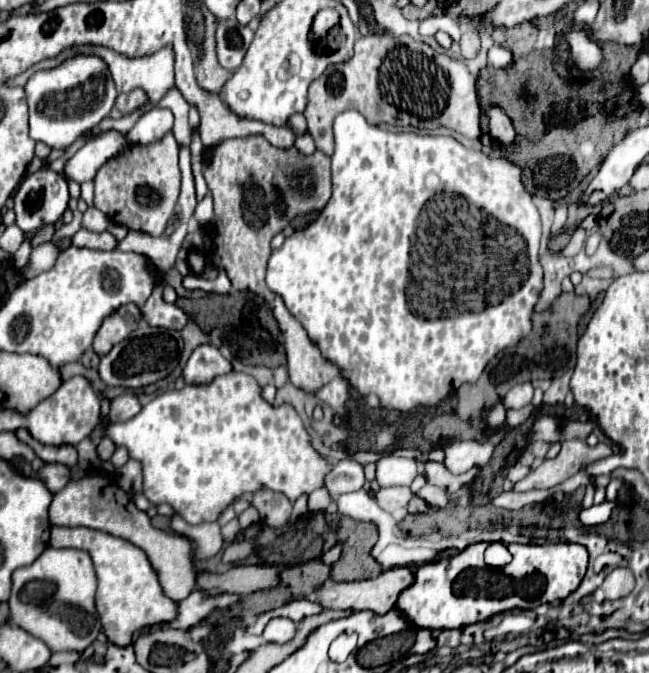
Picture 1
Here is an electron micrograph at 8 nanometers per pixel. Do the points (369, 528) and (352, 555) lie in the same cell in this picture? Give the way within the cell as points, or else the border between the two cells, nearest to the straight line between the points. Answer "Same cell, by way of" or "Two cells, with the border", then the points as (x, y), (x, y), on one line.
Same cell, by way of (363, 542)

